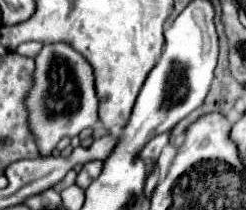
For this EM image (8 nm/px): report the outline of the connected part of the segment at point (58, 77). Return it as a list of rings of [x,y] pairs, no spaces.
[[[45,45],[35,57],[35,65],[35,85],[25,103],[29,109],[31,131],[37,137],[39,153],[41,157],[49,157],[63,137],[75,137],[83,129],[93,127],[93,123],[97,121],[99,101],[95,93],[93,67],[71,45]]]

